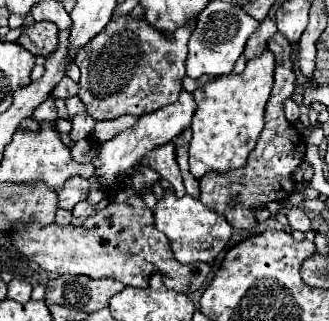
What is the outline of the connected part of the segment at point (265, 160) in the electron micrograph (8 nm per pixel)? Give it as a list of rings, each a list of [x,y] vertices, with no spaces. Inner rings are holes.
[[[274,33],[268,41],[268,49],[276,57],[276,71],[274,71],[274,89],[266,105],[264,115],[264,131],[258,137],[256,149],[250,153],[246,167],[230,171],[226,175],[206,175],[206,179],[200,181],[200,201],[210,207],[212,211],[218,211],[234,229],[254,229],[258,225],[256,211],[266,207],[266,203],[272,201],[286,201],[294,191],[296,183],[292,179],[292,173],[300,167],[306,155],[306,143],[302,133],[288,123],[284,117],[284,99],[288,99],[294,91],[294,63],[292,63],[292,45],[284,39],[282,33]],[[236,199],[236,205],[230,205],[230,201]]]

